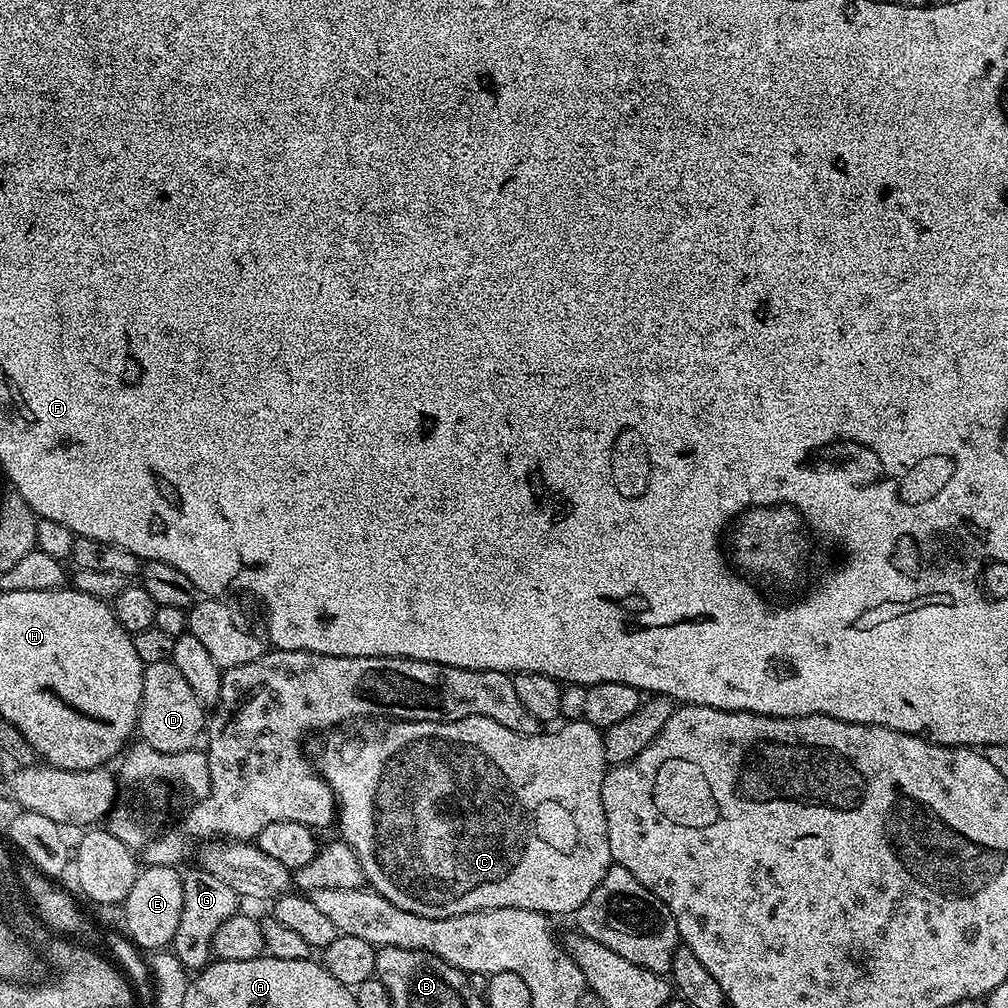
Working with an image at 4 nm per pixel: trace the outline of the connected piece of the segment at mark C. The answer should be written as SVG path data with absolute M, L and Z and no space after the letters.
M481 716L450 722L372 718L365 724L368 725L361 736L355 736L352 732L343 736L340 730L332 730L325 735L324 745L320 748L318 771L336 795L339 835L354 850L364 871L367 887L382 894L386 902L394 902L398 910L410 910L410 914L422 914L422 918L450 918L495 908L574 914L583 906L586 898L594 894L594 886L606 878L612 855L606 830L606 814L602 806L602 782L609 762L604 756L604 733L601 729L582 718L561 723L557 732L544 730L534 736L506 730L506 726L498 726L494 718Z

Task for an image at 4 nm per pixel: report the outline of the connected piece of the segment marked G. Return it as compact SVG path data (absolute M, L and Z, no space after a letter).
M193 866L189 872L183 873L182 886L182 919L178 921L178 930L174 934L170 945L171 951L176 953L182 966L189 970L205 968L213 959L212 943L214 934L218 934L218 926L226 922L226 918L237 915L241 897L236 895L222 878L214 878L205 868Z

